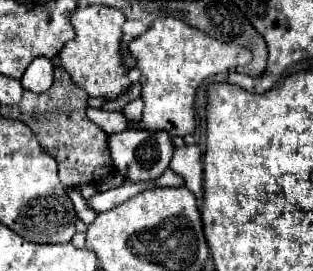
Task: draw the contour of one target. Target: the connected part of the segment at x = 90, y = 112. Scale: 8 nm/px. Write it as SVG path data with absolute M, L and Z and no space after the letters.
M87 108L87 116L101 126L107 134L115 134L115 132L123 132L127 128L127 120L121 112L107 112L107 110L97 110L97 108Z

